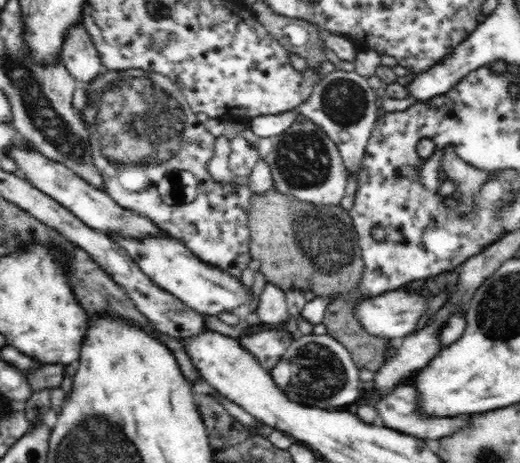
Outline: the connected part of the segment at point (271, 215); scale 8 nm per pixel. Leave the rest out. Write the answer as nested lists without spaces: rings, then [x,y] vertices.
[[[274,186],[264,193],[252,194],[249,204],[250,253],[254,259],[260,261],[259,271],[264,275],[266,282],[283,289],[285,293],[290,289],[304,289],[310,290],[317,297],[331,299],[323,318],[327,333],[346,347],[359,370],[364,367],[368,371],[378,371],[385,363],[388,349],[393,346],[393,341],[372,337],[356,320],[356,305],[364,301],[362,294],[358,292],[358,286],[365,263],[361,256],[357,231],[353,227],[349,212],[340,204],[319,206],[302,202],[294,196],[282,194]]]

